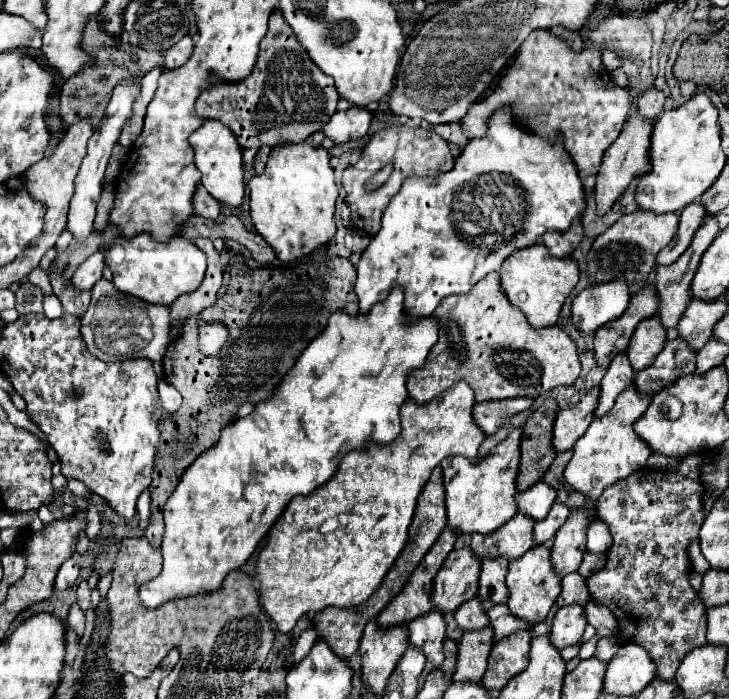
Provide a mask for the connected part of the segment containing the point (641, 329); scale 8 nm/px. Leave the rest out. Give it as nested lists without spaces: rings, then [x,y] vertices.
[[[651,316],[651,318],[643,320],[637,326],[635,334],[631,336],[631,342],[627,348],[627,358],[629,358],[633,370],[643,370],[643,368],[651,366],[651,362],[657,358],[657,354],[665,346],[665,328],[655,320],[659,320],[659,318]]]

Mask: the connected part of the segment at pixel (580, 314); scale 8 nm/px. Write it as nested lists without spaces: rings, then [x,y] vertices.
[[[623,282],[589,286],[575,296],[571,306],[571,322],[581,334],[595,334],[603,324],[625,312],[629,298],[629,290]]]

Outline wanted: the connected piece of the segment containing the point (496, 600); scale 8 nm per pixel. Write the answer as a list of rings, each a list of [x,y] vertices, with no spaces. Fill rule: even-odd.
[[[481,560],[481,576],[479,576],[479,592],[477,600],[483,604],[505,604],[507,602],[507,560]]]

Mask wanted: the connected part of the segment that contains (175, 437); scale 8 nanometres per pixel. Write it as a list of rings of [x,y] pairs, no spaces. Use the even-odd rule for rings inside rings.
[[[231,254],[229,274],[231,274],[231,280],[229,280],[227,292],[221,298],[217,298],[215,306],[201,310],[199,318],[191,316],[187,320],[183,334],[169,344],[165,358],[163,358],[163,370],[165,370],[167,382],[171,382],[181,392],[183,404],[179,412],[159,422],[163,444],[159,446],[157,458],[155,458],[155,470],[153,470],[153,482],[151,482],[151,516],[149,516],[149,526],[145,530],[145,536],[149,538],[153,546],[161,544],[161,538],[163,538],[163,514],[161,512],[163,512],[167,498],[175,490],[181,474],[185,472],[189,464],[193,464],[193,460],[201,452],[205,452],[219,440],[221,428],[225,428],[231,420],[235,420],[237,408],[245,402],[257,404],[261,400],[267,400],[277,388],[277,384],[281,382],[281,378],[287,374],[287,370],[295,364],[301,350],[325,328],[329,316],[335,310],[347,310],[349,314],[359,312],[357,294],[353,290],[357,272],[349,258],[331,258],[325,262],[313,262],[309,264],[309,274],[287,274],[283,268],[271,268],[271,266],[249,268],[245,264],[243,254]],[[199,320],[207,320],[207,322],[221,320],[229,328],[231,336],[217,358],[205,358],[203,354],[197,352],[197,322]]]

